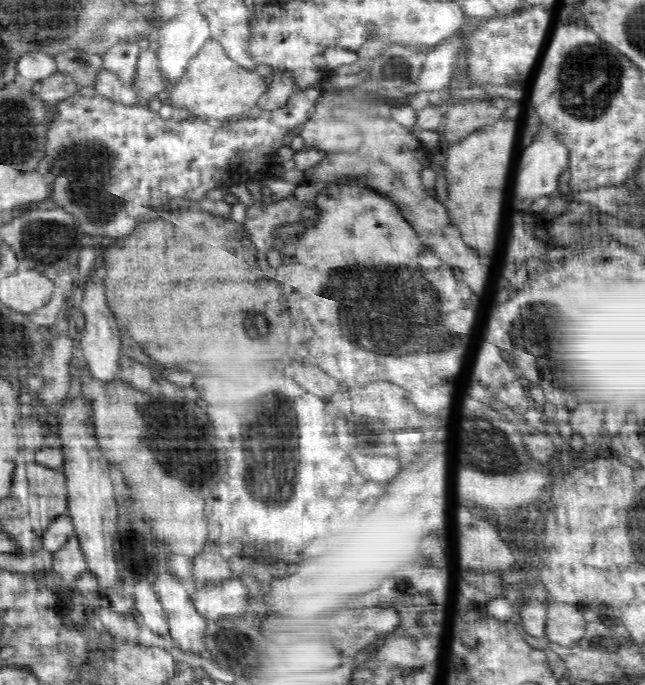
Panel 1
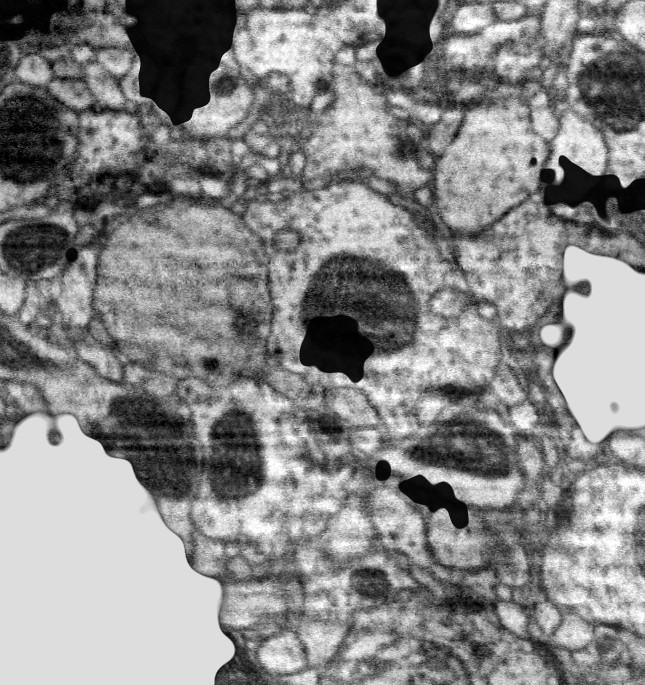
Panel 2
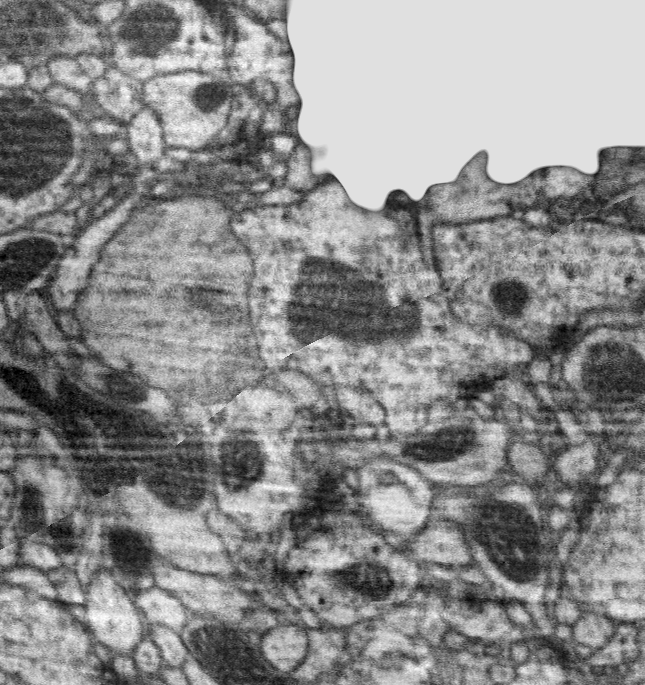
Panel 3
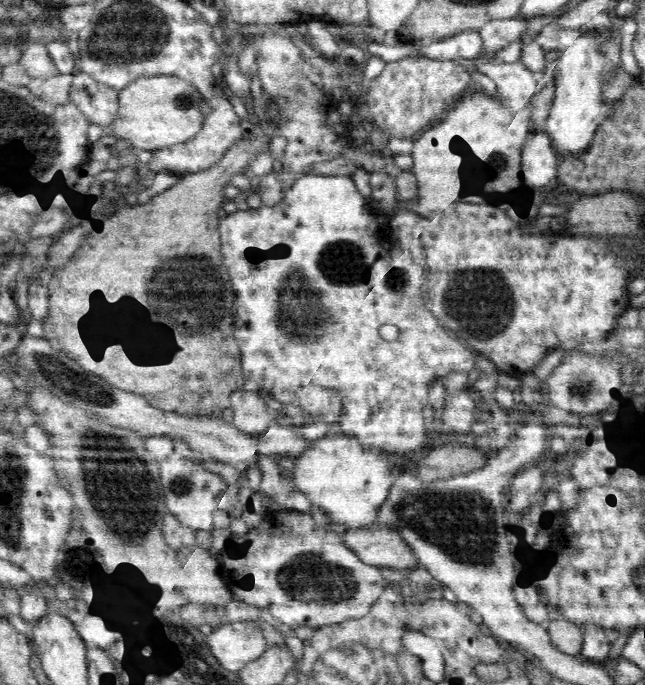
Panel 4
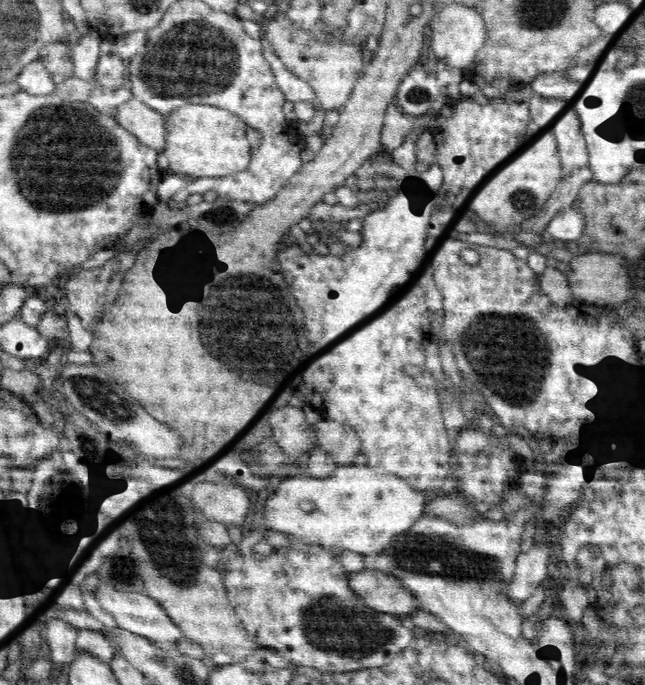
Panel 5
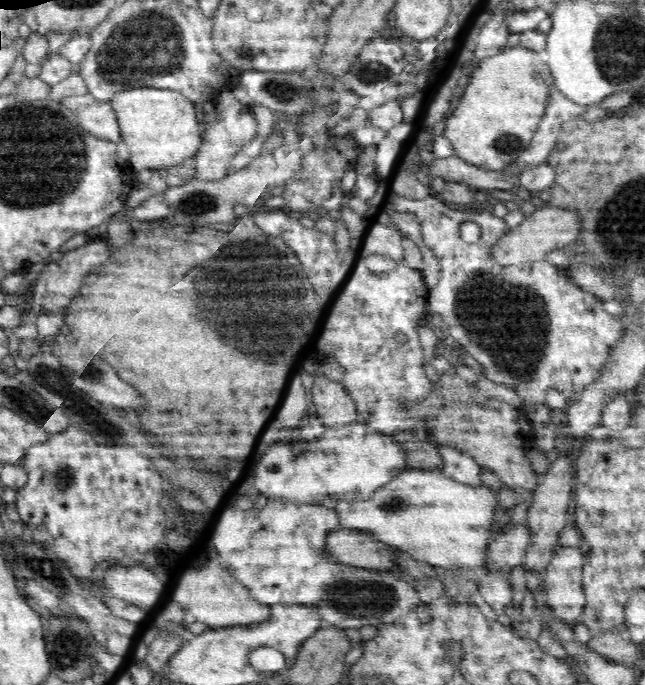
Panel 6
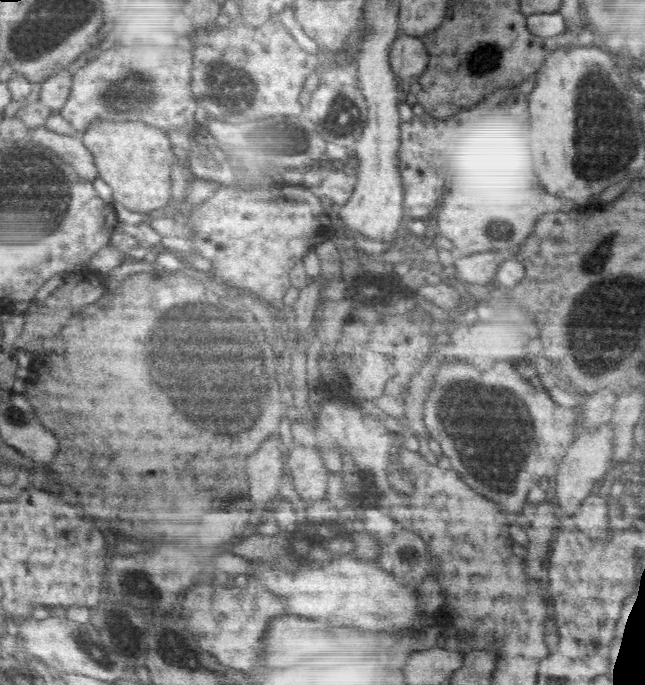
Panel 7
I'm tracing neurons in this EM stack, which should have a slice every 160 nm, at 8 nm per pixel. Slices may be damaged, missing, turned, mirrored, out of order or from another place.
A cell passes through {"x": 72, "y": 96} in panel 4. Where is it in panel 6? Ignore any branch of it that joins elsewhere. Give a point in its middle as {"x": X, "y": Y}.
{"x": 98, "y": 117}

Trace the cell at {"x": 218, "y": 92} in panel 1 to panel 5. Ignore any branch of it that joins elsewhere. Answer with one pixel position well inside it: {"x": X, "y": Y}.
{"x": 204, "y": 141}

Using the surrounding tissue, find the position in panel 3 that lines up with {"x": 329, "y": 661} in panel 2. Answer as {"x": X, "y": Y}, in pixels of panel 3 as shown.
{"x": 342, "y": 654}

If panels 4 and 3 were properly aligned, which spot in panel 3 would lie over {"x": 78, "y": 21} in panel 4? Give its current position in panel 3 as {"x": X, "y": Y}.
{"x": 93, "y": 24}

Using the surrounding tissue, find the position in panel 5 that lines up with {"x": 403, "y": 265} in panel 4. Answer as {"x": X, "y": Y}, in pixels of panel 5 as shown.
{"x": 429, "y": 302}

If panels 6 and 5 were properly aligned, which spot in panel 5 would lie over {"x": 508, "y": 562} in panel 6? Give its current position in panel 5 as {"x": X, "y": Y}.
{"x": 502, "y": 616}

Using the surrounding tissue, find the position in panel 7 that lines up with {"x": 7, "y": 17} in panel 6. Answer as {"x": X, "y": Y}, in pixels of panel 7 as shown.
{"x": 3, "y": 53}

